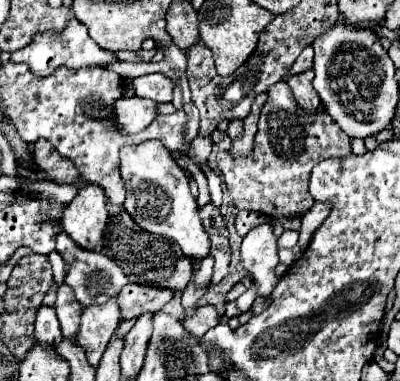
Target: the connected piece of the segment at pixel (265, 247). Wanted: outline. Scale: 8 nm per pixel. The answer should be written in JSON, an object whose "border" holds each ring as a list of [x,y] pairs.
{"border":[[[260,224],[244,236],[240,258],[258,286],[258,294],[270,296],[278,284],[278,276],[274,274],[278,264],[278,248],[276,236],[272,234],[272,224]]]}

